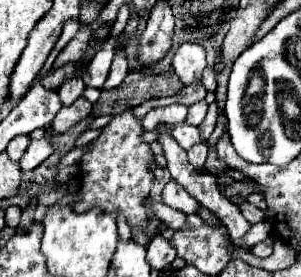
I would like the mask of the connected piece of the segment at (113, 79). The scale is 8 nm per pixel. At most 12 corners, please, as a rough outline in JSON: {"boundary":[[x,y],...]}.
{"boundary":[[116,54],[104,84],[118,88],[128,74],[126,56]]}

